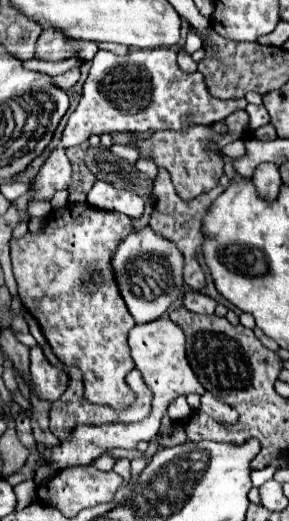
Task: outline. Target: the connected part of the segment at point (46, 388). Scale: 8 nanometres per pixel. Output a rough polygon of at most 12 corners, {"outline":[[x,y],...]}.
{"outline":[[38,344],[30,348],[30,382],[46,402],[58,400],[68,376],[46,360]]}

